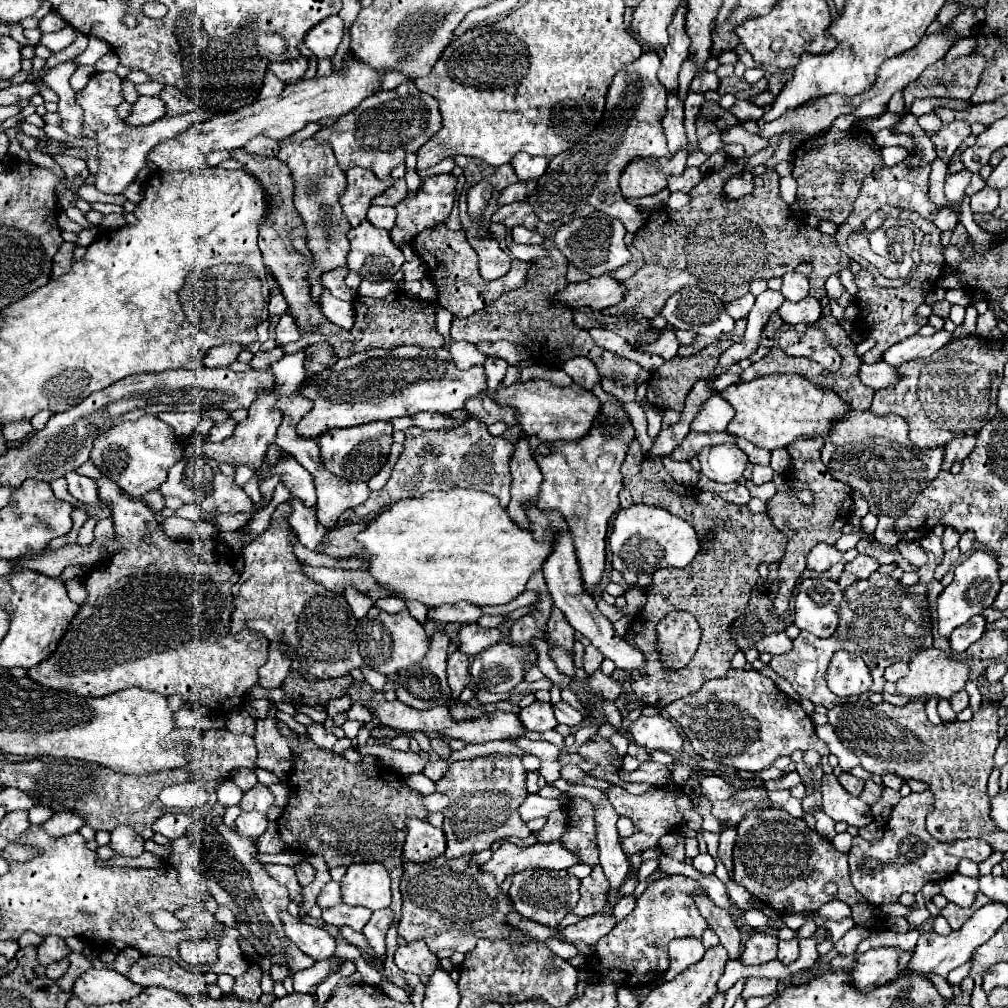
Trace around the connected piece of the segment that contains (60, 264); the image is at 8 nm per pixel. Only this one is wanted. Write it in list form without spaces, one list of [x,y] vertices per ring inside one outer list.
[[[64,242],[60,246],[60,250],[56,252],[54,260],[52,260],[52,278],[58,278],[62,274],[66,274],[72,268],[72,252],[74,252],[74,244],[72,242]]]

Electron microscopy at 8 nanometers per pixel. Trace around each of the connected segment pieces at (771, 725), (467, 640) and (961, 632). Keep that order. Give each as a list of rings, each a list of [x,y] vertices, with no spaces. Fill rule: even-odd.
[[[730,670],[726,678],[716,678],[706,682],[706,686],[702,686],[698,692],[682,700],[670,702],[664,710],[670,718],[674,718],[682,726],[696,754],[700,754],[706,760],[714,760],[738,770],[748,770],[748,772],[766,770],[774,764],[776,758],[790,756],[794,750],[818,750],[822,756],[830,754],[828,746],[818,740],[814,724],[810,716],[802,710],[802,706],[794,702],[790,696],[786,696],[770,678],[762,676],[756,670]]]
[[[464,624],[458,630],[460,650],[464,650],[468,656],[474,656],[488,646],[494,646],[494,642],[500,640],[498,628],[482,628],[480,624]]]
[[[974,616],[970,618],[970,622],[958,626],[958,630],[954,630],[950,634],[950,648],[952,648],[952,654],[962,654],[966,652],[966,648],[970,644],[974,644],[982,634],[984,634],[984,616]]]

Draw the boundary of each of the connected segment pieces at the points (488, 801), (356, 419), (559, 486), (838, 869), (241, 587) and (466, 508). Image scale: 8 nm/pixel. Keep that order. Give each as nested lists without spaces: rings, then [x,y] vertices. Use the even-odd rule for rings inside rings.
[[[478,756],[472,760],[452,762],[448,772],[436,782],[436,790],[450,798],[444,814],[446,858],[460,858],[464,854],[482,852],[492,842],[502,838],[526,838],[530,830],[518,816],[518,806],[526,800],[526,770],[520,756]]]
[[[398,346],[398,348],[372,348],[366,352],[356,352],[348,358],[338,358],[330,368],[320,370],[314,378],[306,378],[300,388],[300,394],[308,398],[314,406],[312,410],[296,424],[296,432],[302,438],[316,438],[330,428],[350,428],[368,422],[390,422],[398,416],[410,416],[420,410],[450,414],[452,410],[464,408],[464,400],[476,396],[478,392],[488,392],[486,374],[482,366],[472,366],[470,370],[458,370],[446,348],[418,348],[418,346]]]
[[[604,404],[602,418],[598,418],[598,426],[590,430],[590,434],[578,442],[552,442],[548,456],[538,456],[536,462],[544,474],[544,482],[540,488],[540,500],[536,504],[538,510],[558,510],[562,512],[568,528],[572,532],[578,566],[582,574],[582,584],[588,594],[600,584],[606,566],[606,532],[608,518],[620,508],[618,494],[622,490],[622,474],[620,464],[624,462],[628,442],[634,438],[634,428],[630,424],[628,414],[618,404]]]
[[[782,808],[750,810],[736,826],[738,838],[734,846],[734,874],[752,896],[760,898],[766,906],[782,912],[812,912],[830,900],[842,900],[848,906],[868,902],[858,890],[854,890],[848,874],[848,858],[836,850],[830,840],[824,840],[802,818],[790,816]],[[826,882],[836,882],[838,892],[834,896],[824,892]]]
[[[280,504],[270,520],[270,528],[254,542],[244,546],[244,570],[232,586],[234,612],[230,632],[244,628],[264,634],[270,644],[276,644],[284,658],[296,660],[300,668],[314,680],[328,680],[350,674],[352,668],[362,668],[358,654],[356,618],[342,594],[326,590],[300,570],[300,562],[292,552],[294,532],[286,522],[288,504]]]
[[[448,490],[448,492],[430,492],[420,498],[406,498],[384,510],[374,520],[366,522],[366,530],[356,536],[364,544],[364,552],[356,554],[366,562],[366,572],[390,594],[402,600],[418,600],[428,608],[442,604],[470,602],[476,606],[490,604],[508,604],[520,592],[534,570],[542,566],[550,554],[550,538],[534,540],[534,536],[508,518],[508,512],[500,506],[498,498],[476,492],[476,490]]]

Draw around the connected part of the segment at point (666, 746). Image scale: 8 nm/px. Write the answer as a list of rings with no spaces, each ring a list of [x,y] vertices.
[[[662,714],[640,716],[630,726],[632,740],[646,750],[662,750],[670,754],[678,754],[682,750],[682,736],[672,720]]]

